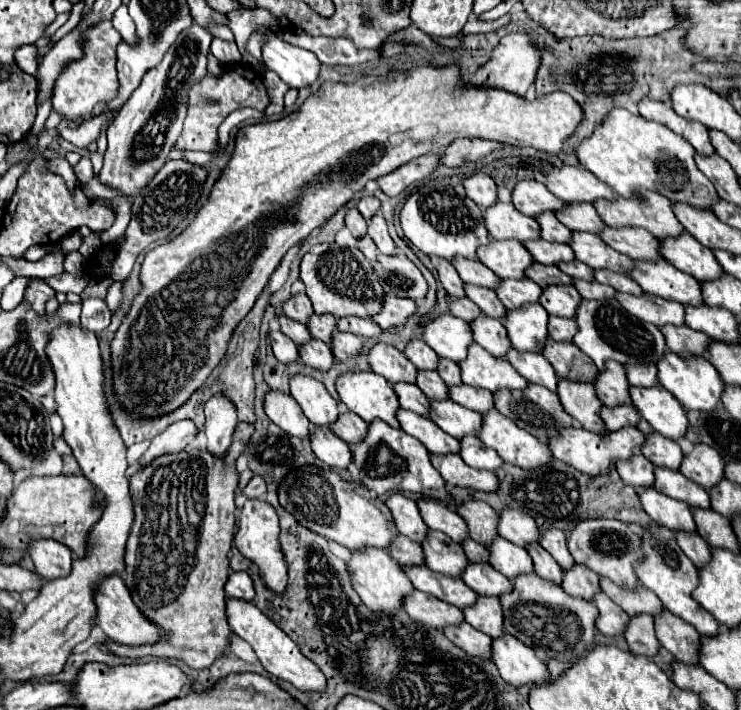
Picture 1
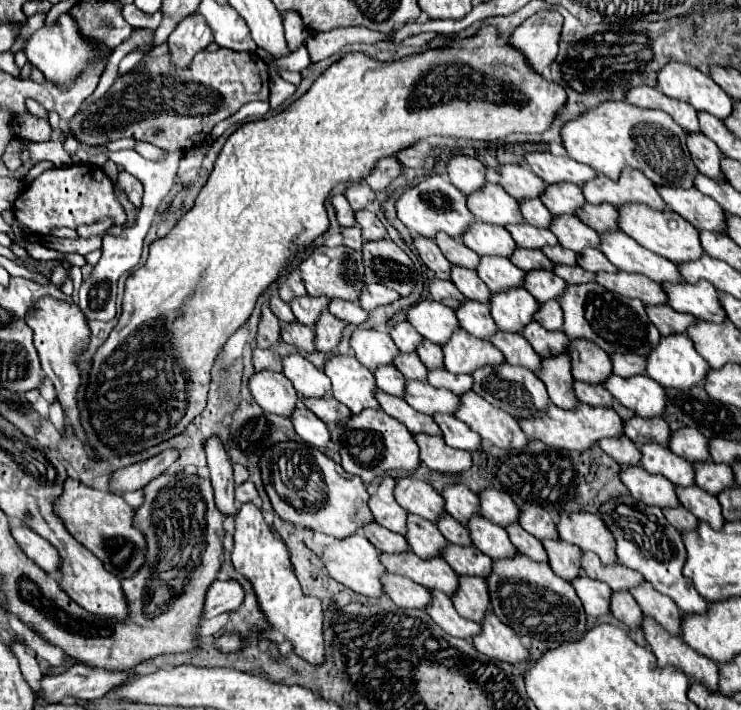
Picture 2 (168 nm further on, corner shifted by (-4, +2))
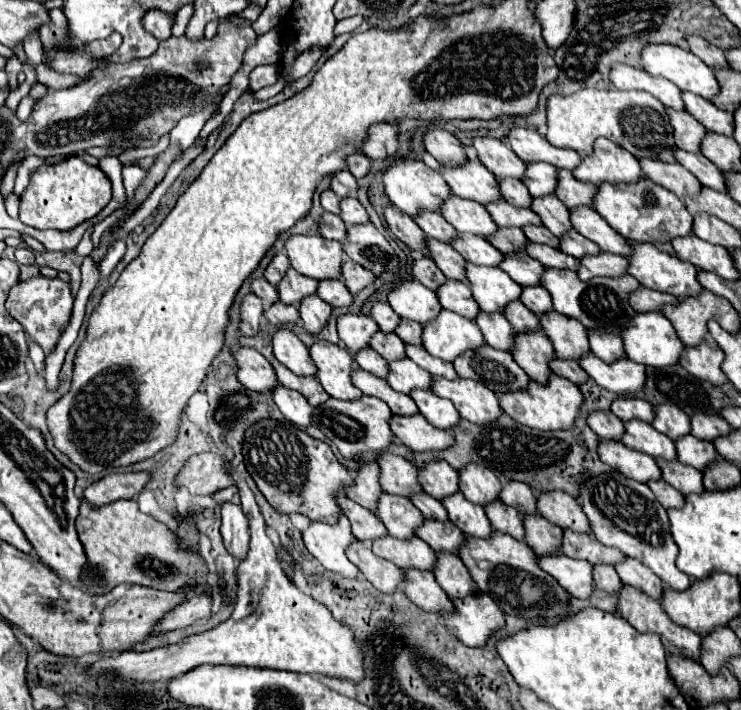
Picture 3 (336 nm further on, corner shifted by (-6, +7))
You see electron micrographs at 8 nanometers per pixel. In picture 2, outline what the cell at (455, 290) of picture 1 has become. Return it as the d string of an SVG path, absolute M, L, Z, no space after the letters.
M412 235L414 247L422 259L422 263L436 273L436 277L450 279L450 261L442 255L438 245L432 239L426 239L422 235Z

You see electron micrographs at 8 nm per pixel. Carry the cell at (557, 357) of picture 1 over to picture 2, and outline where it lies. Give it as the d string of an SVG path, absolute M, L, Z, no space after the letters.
M530 321L522 329L522 335L538 355L542 355L542 353L566 353L568 337L562 331L548 331L542 325L538 325L536 321Z

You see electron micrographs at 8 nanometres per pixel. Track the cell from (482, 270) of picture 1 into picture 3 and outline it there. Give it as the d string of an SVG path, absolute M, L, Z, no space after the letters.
M424 210L414 220L426 232L428 238L436 238L446 244L450 244L456 238L456 230L444 220L444 216L440 212L426 212Z

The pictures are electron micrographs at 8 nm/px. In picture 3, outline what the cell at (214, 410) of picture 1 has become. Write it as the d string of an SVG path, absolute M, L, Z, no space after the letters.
M224 502L222 508L220 508L220 516L222 516L222 526L220 526L220 532L222 532L222 538L224 538L224 544L228 548L228 552L242 560L248 552L248 520L242 512L240 506L232 504L232 502Z

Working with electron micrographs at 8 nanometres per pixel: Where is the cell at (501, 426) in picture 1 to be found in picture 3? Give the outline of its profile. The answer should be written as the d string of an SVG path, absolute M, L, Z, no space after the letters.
M434 378L432 392L440 398L448 398L460 416L472 424L490 424L502 416L496 394L476 380Z

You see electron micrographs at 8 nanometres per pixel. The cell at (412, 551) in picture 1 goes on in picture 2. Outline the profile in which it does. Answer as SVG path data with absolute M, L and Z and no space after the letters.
M366 523L364 525L364 537L376 547L382 549L386 553L400 553L400 551L408 551L406 549L406 541L402 535L392 533L388 529L382 529L378 523Z

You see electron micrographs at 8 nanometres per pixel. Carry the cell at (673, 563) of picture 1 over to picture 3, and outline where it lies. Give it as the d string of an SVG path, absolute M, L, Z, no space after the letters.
M614 470L610 474L600 474L600 476L588 480L580 490L578 502L582 504L582 510L592 524L592 534L598 542L602 542L610 548L618 548L626 556L640 560L668 588L688 590L692 580L676 568L678 548L670 534L668 512L652 496L652 490L646 484L634 482Z

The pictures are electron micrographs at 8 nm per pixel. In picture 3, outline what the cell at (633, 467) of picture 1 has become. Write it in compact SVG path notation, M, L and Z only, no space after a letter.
M592 412L588 416L588 426L598 434L600 440L620 440L624 434L624 422L612 412Z

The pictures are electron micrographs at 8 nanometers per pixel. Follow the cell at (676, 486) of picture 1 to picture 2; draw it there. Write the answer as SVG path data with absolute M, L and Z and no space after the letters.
M646 443L638 447L642 453L642 467L650 473L660 473L666 479L670 479L674 485L692 485L694 483L694 469L692 465L672 453L670 449L666 449L664 445L656 445L656 443Z

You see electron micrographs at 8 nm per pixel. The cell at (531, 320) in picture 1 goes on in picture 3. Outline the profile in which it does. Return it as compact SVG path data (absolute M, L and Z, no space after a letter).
M468 264L466 276L472 286L472 296L478 302L480 310L492 314L500 312L504 314L504 308L510 302L520 300L522 286L516 284L504 270L500 268L486 268Z

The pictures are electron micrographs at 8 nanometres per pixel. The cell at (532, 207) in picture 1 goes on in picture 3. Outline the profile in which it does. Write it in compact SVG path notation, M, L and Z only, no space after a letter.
M474 138L474 148L482 164L498 178L524 178L526 162L520 160L506 142L494 138Z

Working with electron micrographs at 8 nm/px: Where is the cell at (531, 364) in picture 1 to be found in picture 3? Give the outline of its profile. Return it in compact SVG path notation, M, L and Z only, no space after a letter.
M480 312L478 318L476 318L476 326L482 330L486 342L492 348L512 352L514 330L512 330L512 324L508 324L508 320L504 320L502 314L498 314L498 312L494 312L494 314Z

